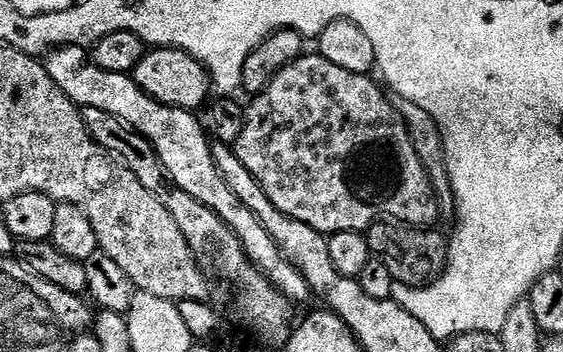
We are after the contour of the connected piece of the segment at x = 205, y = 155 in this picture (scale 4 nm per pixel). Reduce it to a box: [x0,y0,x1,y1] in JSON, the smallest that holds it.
[45,45,312,305]

